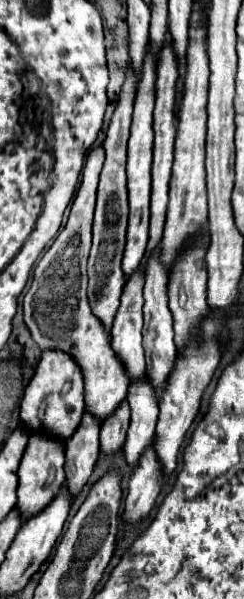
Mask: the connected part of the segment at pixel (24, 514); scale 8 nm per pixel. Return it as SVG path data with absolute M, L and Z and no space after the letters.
M34 433L26 445L26 451L22 455L20 467L18 467L18 501L16 509L20 513L22 521L32 519L32 515L38 515L48 507L48 503L58 495L64 483L64 445L56 439L48 439L40 433Z

